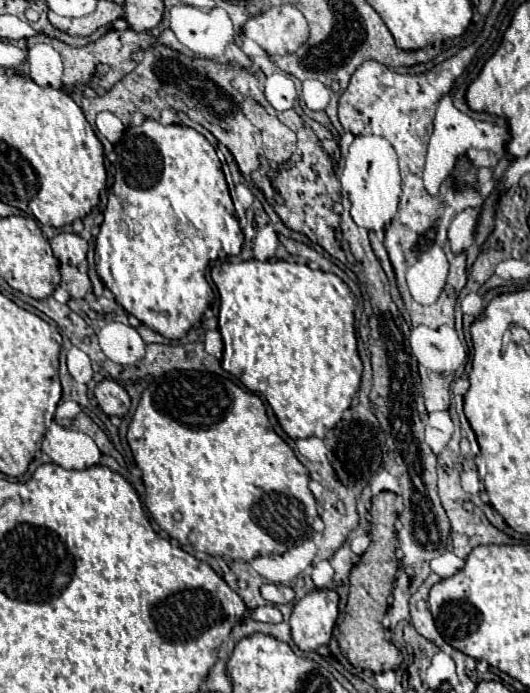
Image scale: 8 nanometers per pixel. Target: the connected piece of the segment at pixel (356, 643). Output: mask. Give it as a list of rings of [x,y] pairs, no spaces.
[[[383,491],[373,499],[371,507],[371,545],[367,551],[361,555],[361,563],[351,571],[351,589],[349,589],[349,599],[345,605],[345,617],[343,623],[339,625],[339,647],[341,653],[349,659],[353,667],[363,667],[373,673],[397,669],[403,663],[401,651],[385,639],[385,629],[381,625],[381,619],[388,608],[387,598],[392,594],[393,579],[399,569],[399,559],[395,557],[395,493]]]

